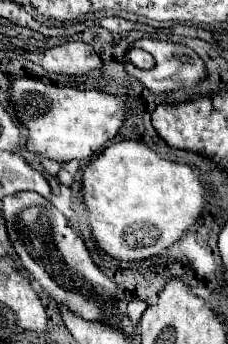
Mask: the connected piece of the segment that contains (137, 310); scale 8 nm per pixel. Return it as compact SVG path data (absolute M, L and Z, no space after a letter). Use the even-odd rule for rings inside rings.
M135 301L135 303L131 303L129 307L127 307L127 317L131 319L131 325L133 327L137 327L137 323L139 323L139 319L141 319L141 315L143 315L143 311L147 309L147 303L143 303L143 301Z

